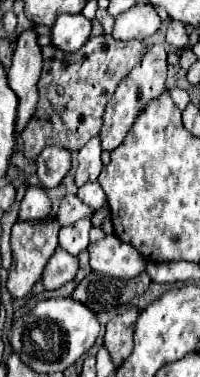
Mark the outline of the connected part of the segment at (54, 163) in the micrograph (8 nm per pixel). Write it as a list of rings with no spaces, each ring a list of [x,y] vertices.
[[[48,146],[40,152],[38,160],[38,180],[44,188],[56,188],[70,170],[70,152],[64,148]]]

